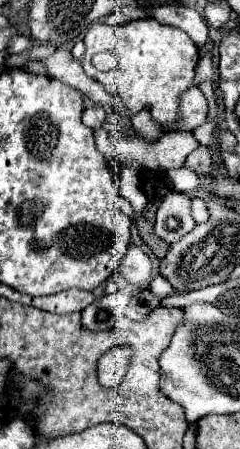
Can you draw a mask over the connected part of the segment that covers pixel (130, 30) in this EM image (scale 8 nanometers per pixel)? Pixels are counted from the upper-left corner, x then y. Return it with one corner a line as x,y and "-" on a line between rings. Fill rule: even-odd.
152,17
116,27
94,23
88,29
84,43
86,51
80,63
86,75
104,85
104,89
126,107
128,117
136,115
142,109
148,109
152,119
162,129
172,129
172,125
176,125
180,95
192,85
196,63
200,59
196,45
182,29
162,25
-
98,51
112,51
116,55
116,67
110,71
98,71
92,65
92,55

